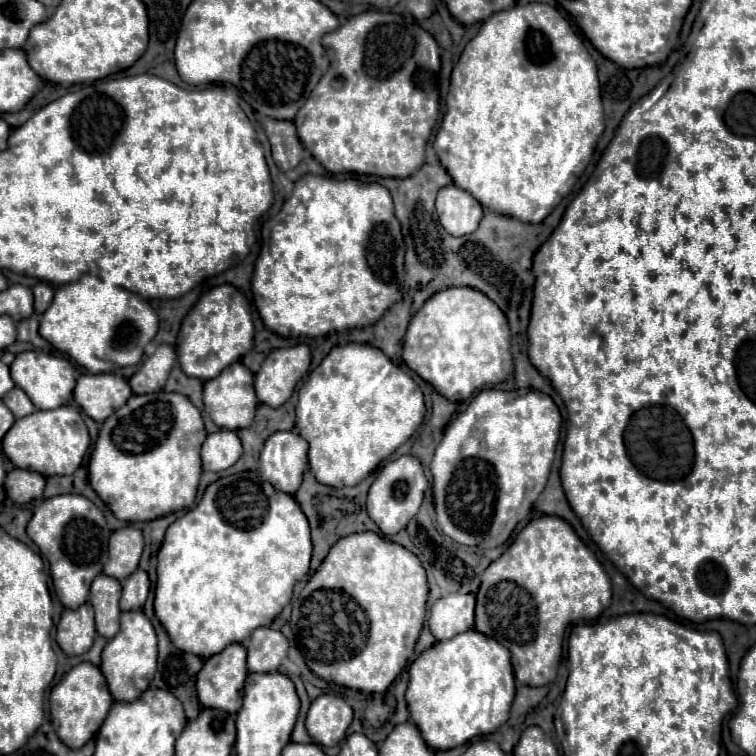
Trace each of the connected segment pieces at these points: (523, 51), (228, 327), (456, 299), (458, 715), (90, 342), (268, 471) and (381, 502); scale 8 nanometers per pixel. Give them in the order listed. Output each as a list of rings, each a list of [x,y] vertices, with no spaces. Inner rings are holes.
[[[539,3],[515,5],[511,9],[493,13],[489,19],[483,21],[479,33],[465,45],[465,49],[459,57],[459,63],[453,67],[451,87],[449,87],[449,95],[447,95],[445,103],[447,103],[447,109],[445,109],[441,127],[437,131],[435,143],[433,143],[435,151],[439,149],[441,165],[449,171],[449,175],[453,177],[453,183],[459,185],[459,187],[465,187],[465,191],[469,191],[483,207],[487,207],[495,213],[501,213],[501,215],[515,217],[515,219],[525,221],[525,223],[541,223],[553,211],[553,207],[559,205],[567,197],[567,193],[573,189],[575,181],[583,175],[585,167],[589,165],[589,161],[593,157],[595,143],[597,143],[599,135],[605,129],[601,89],[599,89],[595,61],[591,59],[591,55],[587,53],[583,41],[575,35],[575,31],[567,23],[567,19],[559,11],[549,9],[547,5],[545,5],[545,11],[543,11],[543,7],[539,7]]]
[[[219,285],[209,293],[201,295],[195,307],[183,319],[179,341],[177,341],[177,359],[181,369],[189,377],[213,379],[229,363],[239,361],[253,347],[253,321],[249,313],[249,303],[243,293],[233,285]]]
[[[449,287],[425,301],[405,333],[403,361],[449,401],[465,401],[477,389],[505,381],[513,371],[509,323],[503,311],[481,291]]]
[[[471,629],[455,635],[447,641],[437,641],[423,651],[409,667],[409,687],[405,693],[411,719],[419,727],[425,743],[435,751],[445,751],[467,743],[473,737],[495,733],[507,719],[515,697],[515,677],[511,667],[511,655],[495,639]]]
[[[83,275],[79,281],[61,285],[39,323],[41,337],[91,373],[111,373],[137,365],[155,333],[157,315],[147,301],[123,287],[109,287],[95,275]]]
[[[295,431],[273,433],[261,451],[261,479],[273,483],[279,491],[293,495],[301,485],[301,475],[307,467],[307,441]]]
[[[401,455],[399,459],[389,461],[381,469],[381,473],[377,475],[377,479],[373,481],[373,485],[369,489],[367,513],[379,525],[383,535],[395,535],[401,529],[405,529],[405,525],[417,515],[427,485],[429,483],[425,479],[421,461],[417,457],[413,457],[413,455]]]

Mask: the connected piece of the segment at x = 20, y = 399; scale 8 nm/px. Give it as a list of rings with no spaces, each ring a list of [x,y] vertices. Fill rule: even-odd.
[[[13,387],[5,397],[3,403],[13,411],[15,419],[21,419],[25,415],[31,415],[35,411],[35,405],[31,403],[31,399],[25,395],[25,391],[21,391],[19,387]]]

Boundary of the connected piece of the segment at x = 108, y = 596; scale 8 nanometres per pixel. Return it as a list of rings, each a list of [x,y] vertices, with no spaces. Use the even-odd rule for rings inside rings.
[[[97,575],[91,583],[89,603],[95,609],[95,625],[97,633],[105,639],[111,639],[119,631],[119,597],[121,597],[121,583],[109,575]]]

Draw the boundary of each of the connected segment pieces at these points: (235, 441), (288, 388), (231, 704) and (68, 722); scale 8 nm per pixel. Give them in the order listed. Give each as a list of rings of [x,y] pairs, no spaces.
[[[221,429],[217,433],[211,433],[201,447],[203,471],[225,471],[237,463],[241,453],[241,439],[235,431]]]
[[[305,343],[285,349],[273,349],[255,375],[255,391],[259,403],[269,407],[283,405],[299,379],[311,365],[311,353]]]
[[[233,643],[225,651],[209,657],[197,675],[197,695],[203,707],[237,713],[247,677],[245,647]]]
[[[79,663],[51,689],[49,705],[51,721],[59,739],[71,749],[81,749],[97,735],[101,723],[105,721],[105,715],[113,705],[113,697],[99,667],[93,663]]]

